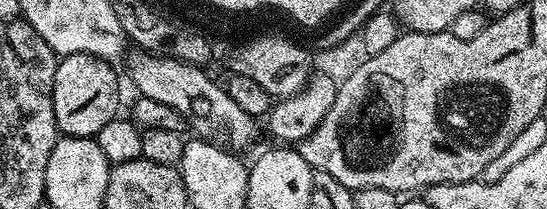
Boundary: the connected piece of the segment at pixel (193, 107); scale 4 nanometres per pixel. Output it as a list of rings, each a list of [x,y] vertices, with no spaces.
[[[139,49],[133,50],[127,56],[128,75],[132,78],[134,86],[140,90],[139,94],[143,98],[150,101],[158,101],[162,105],[170,105],[170,109],[174,109],[176,114],[180,116],[185,124],[192,126],[191,134],[201,139],[209,141],[219,141],[221,144],[227,145],[233,152],[243,152],[243,147],[248,147],[256,139],[257,120],[238,106],[238,104],[230,98],[230,93],[223,86],[220,87],[207,75],[205,68],[200,65],[191,63],[182,63],[177,59],[167,59],[164,55],[152,55],[148,51]]]

